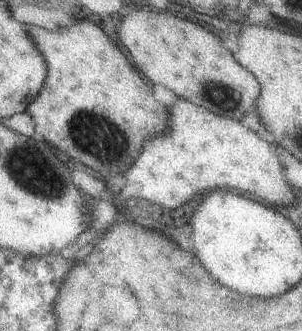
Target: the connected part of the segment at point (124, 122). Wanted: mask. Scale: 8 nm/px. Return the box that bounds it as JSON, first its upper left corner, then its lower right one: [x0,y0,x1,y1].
[25,20,169,173]

